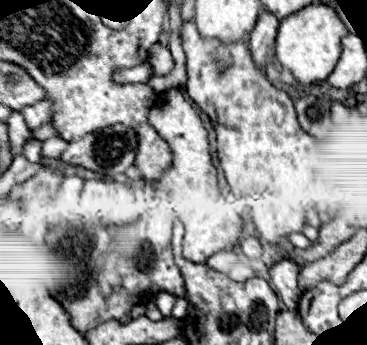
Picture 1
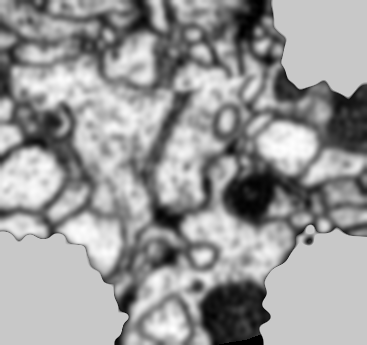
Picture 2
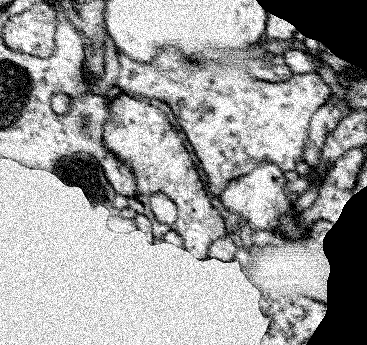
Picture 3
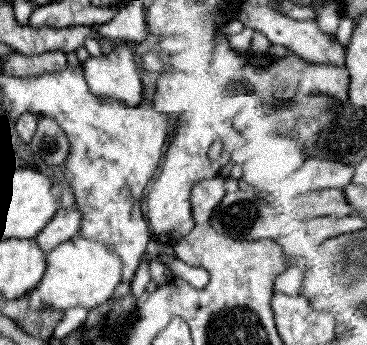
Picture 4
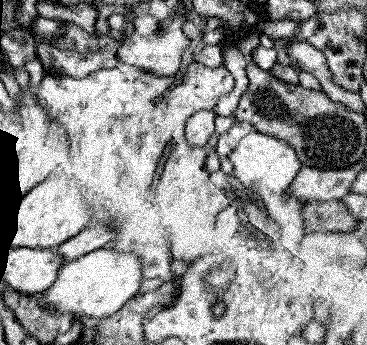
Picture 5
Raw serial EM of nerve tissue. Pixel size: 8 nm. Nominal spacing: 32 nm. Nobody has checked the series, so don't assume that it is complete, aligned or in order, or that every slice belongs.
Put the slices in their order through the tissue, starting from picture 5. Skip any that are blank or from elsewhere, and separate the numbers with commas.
5, 3, 2, 4, 1

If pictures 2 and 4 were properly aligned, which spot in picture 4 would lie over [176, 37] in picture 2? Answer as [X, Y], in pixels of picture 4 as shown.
[159, 47]

